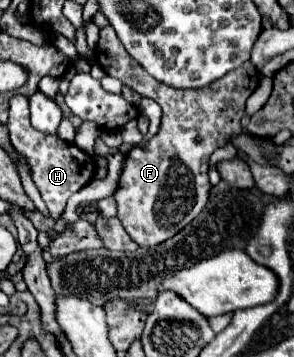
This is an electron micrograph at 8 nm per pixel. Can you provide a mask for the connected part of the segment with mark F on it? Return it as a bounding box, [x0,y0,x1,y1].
[95,26,259,246]

